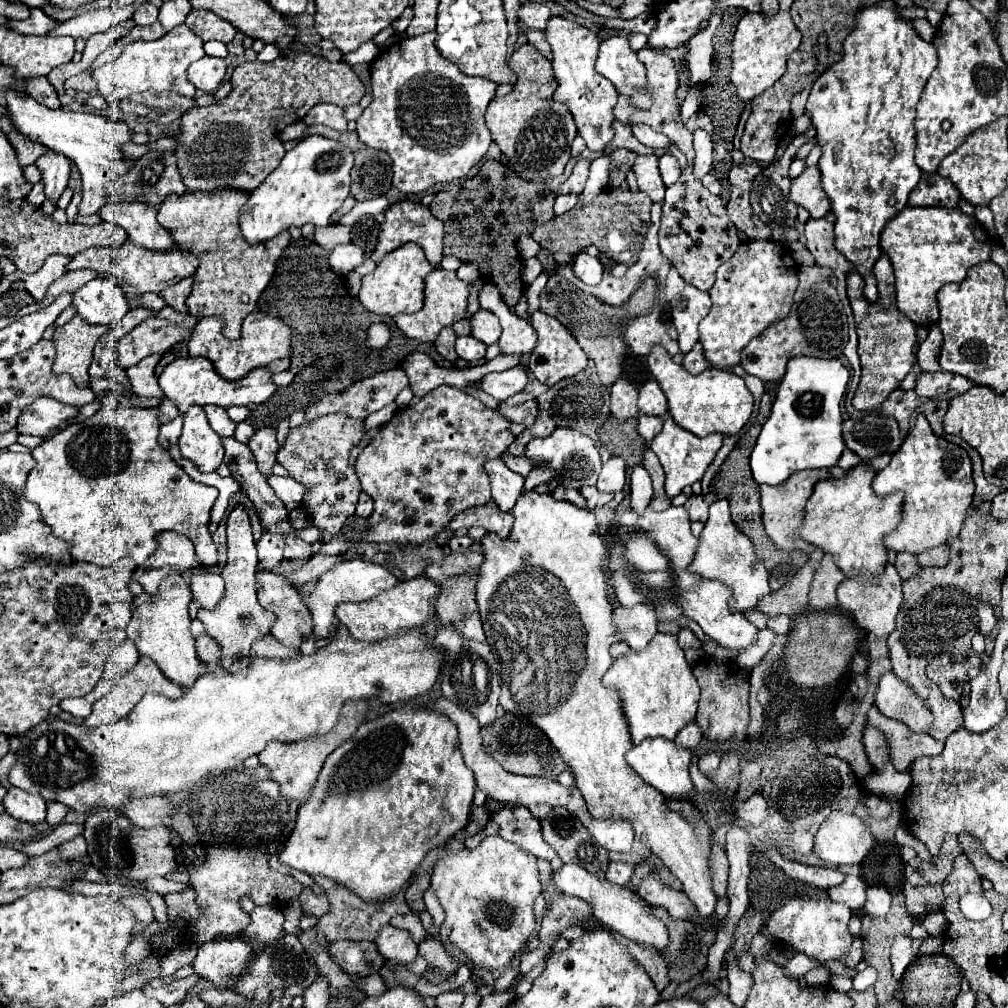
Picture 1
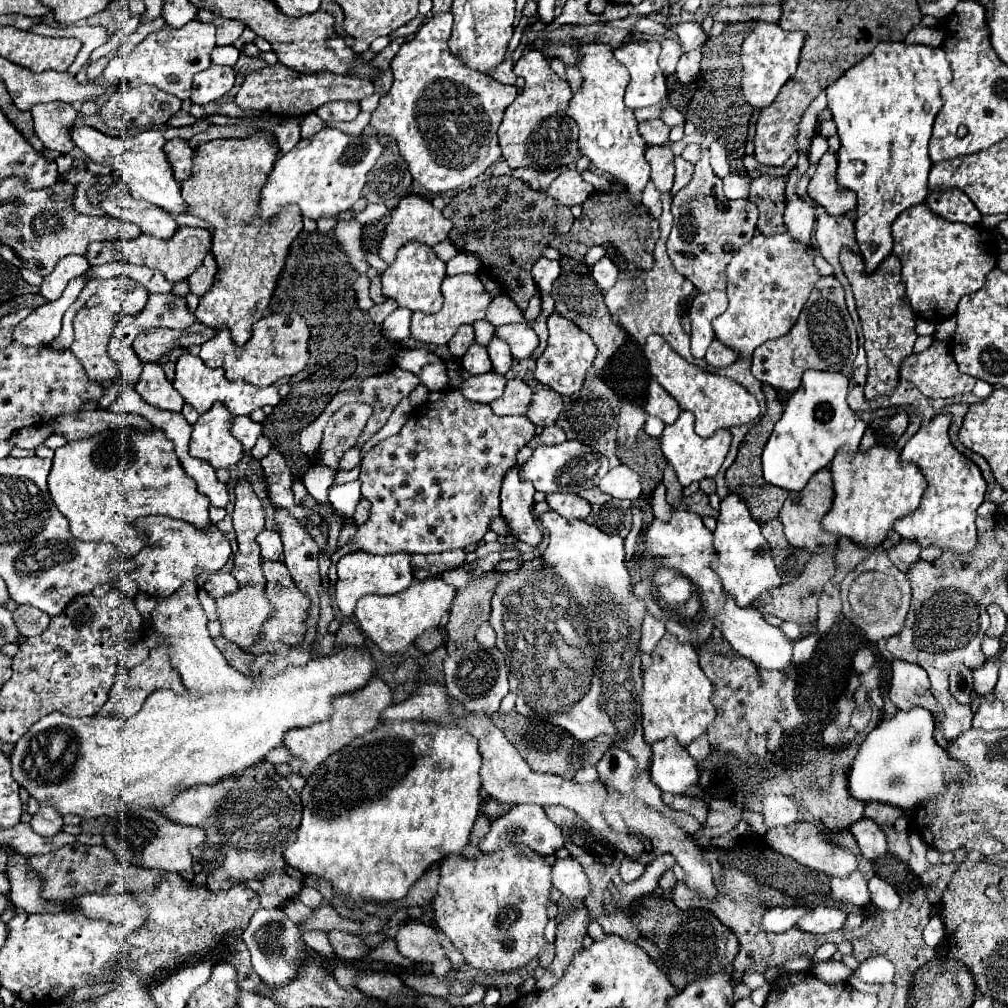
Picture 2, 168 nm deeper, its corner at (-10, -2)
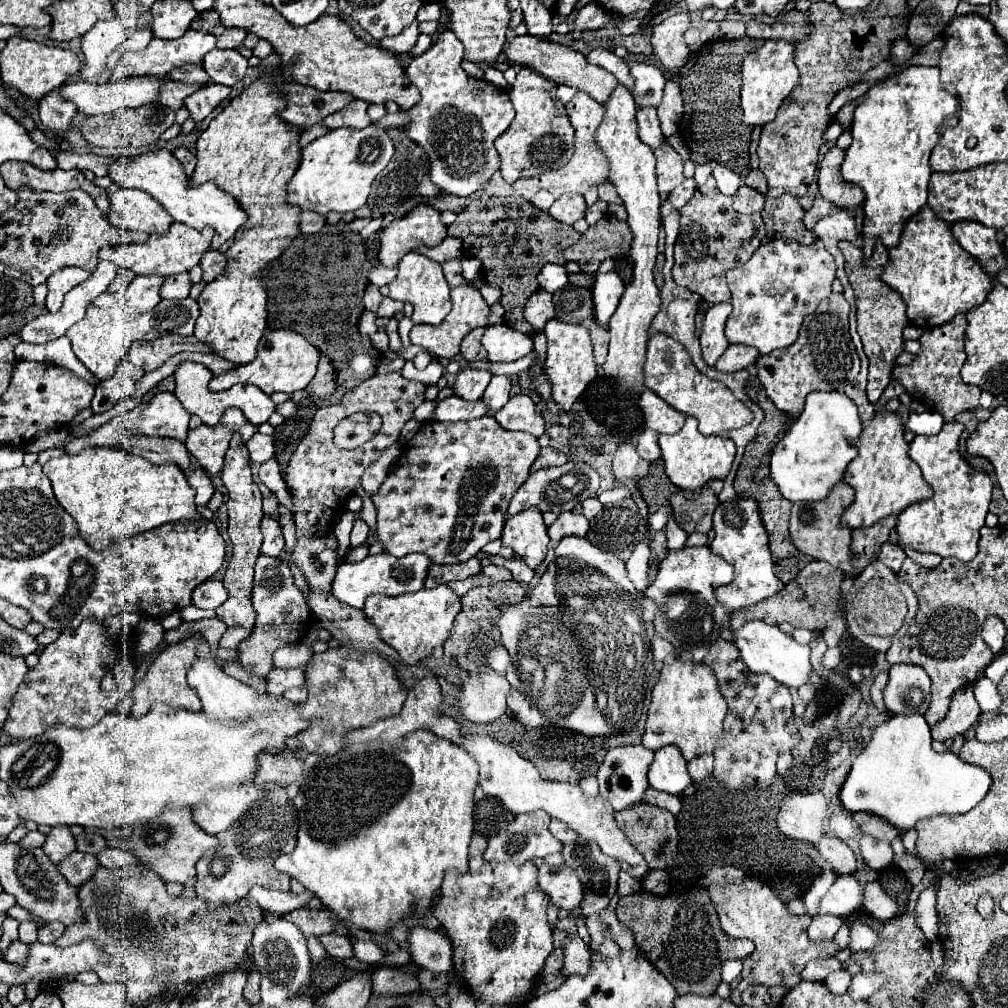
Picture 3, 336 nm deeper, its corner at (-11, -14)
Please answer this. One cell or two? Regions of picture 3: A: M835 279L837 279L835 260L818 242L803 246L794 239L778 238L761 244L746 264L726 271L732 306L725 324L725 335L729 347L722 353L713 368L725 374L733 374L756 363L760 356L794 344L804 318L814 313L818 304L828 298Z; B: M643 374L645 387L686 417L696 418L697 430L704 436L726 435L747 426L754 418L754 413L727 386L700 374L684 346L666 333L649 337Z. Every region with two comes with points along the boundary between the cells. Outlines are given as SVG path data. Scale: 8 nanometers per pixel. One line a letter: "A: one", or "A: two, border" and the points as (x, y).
A: two, border (729, 345), (741, 343), (752, 347), (760, 355)
B: one

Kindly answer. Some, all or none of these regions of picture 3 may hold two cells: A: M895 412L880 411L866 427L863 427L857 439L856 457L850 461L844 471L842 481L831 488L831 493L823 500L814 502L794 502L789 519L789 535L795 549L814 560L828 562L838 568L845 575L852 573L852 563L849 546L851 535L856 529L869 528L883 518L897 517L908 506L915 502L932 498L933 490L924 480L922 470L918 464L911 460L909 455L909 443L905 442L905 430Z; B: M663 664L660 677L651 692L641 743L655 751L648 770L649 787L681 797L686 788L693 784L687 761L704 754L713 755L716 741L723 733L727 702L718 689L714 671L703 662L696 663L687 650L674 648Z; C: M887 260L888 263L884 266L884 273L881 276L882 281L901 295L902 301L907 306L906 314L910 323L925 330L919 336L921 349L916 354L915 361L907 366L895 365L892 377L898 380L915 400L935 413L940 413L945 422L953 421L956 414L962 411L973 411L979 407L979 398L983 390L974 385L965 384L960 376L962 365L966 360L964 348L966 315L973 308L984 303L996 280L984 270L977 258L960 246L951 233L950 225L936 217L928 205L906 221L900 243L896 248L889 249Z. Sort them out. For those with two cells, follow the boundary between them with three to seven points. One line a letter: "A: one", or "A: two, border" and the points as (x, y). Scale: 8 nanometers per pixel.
A: two, border (842, 481), (853, 490), (854, 494), (851, 502), (841, 513), (840, 521), (853, 532)
B: two, border (655, 751), (664, 745), (674, 744), (687, 760)
C: two, border (965, 315), (958, 313), (949, 321), (925, 330)

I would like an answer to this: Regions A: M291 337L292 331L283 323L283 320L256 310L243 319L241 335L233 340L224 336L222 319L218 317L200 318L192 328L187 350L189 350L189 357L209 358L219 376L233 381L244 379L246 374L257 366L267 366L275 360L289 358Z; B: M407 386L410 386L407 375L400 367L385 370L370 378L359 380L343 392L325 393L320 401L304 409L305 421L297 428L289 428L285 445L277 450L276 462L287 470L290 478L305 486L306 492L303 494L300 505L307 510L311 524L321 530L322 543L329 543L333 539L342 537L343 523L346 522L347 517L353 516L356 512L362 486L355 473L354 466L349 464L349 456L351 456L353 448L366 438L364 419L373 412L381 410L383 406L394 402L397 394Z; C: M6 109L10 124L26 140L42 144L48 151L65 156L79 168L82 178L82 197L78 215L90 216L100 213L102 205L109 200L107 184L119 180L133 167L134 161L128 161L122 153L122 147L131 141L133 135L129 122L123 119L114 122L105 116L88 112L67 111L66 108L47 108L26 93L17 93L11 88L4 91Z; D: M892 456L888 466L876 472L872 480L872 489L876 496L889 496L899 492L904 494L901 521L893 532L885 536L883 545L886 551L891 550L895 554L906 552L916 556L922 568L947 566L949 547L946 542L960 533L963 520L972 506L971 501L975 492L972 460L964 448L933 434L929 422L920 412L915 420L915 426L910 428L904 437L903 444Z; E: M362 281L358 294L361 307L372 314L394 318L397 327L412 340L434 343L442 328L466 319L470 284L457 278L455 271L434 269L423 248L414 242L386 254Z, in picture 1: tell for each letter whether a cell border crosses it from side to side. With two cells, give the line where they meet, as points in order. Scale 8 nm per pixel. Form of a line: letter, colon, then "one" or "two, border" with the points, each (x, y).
A: one
B: two, border (363, 420), (350, 417), (345, 413), (330, 412), (305, 421)
C: one
D: two, border (946, 543), (931, 547), (916, 556)
E: two, border (433, 268), (423, 279), (422, 306), (412, 313), (402, 312), (393, 317)

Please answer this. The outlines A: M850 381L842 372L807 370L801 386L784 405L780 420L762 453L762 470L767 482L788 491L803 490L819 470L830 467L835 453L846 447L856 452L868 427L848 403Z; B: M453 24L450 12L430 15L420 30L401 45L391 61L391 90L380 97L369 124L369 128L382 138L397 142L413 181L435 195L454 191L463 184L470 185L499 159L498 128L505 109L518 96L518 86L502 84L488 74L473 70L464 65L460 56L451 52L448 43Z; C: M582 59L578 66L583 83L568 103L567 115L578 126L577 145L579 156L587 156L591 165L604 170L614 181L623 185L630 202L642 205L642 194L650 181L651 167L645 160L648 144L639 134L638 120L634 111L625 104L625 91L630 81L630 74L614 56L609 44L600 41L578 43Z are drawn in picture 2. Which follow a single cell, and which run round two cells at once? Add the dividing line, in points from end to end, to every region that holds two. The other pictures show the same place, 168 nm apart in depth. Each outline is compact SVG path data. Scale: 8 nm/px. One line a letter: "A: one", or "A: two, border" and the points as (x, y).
A: one
B: one
C: one

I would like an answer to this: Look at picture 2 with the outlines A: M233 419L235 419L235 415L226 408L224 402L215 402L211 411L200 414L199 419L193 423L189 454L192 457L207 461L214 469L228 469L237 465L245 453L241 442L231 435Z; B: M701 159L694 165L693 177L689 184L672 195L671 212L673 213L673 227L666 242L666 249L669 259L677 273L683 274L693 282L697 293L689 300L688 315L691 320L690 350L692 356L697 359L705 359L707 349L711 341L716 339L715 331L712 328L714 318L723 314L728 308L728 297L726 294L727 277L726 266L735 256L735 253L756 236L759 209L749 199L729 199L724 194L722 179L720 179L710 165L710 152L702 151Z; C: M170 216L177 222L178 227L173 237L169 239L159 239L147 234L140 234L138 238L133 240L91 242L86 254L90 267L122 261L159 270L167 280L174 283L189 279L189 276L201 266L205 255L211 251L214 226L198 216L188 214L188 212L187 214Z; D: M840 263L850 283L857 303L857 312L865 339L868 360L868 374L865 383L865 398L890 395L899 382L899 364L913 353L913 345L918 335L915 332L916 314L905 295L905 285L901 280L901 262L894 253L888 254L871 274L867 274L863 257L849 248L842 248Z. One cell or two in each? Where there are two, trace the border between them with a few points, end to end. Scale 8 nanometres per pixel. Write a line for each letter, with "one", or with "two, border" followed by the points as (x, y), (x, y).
A: one
B: two, border (725, 290), (715, 289), (697, 292)
C: two, border (178, 227), (181, 225), (189, 227), (199, 226), (211, 233)
D: one

